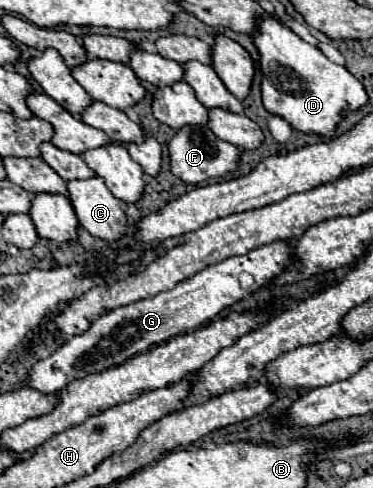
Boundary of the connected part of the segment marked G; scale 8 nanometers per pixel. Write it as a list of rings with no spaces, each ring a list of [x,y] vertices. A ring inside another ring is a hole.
[[[274,241],[270,245],[252,249],[246,255],[226,257],[226,261],[208,265],[206,269],[180,281],[174,289],[162,291],[152,299],[142,299],[132,305],[114,309],[98,317],[84,335],[68,339],[50,357],[34,363],[26,375],[24,385],[50,395],[54,391],[60,391],[74,379],[100,373],[110,365],[120,365],[136,353],[150,349],[152,345],[160,345],[162,341],[168,341],[178,333],[196,329],[198,325],[212,321],[224,307],[230,307],[264,287],[284,267],[290,265],[292,253],[294,249],[286,241]]]

